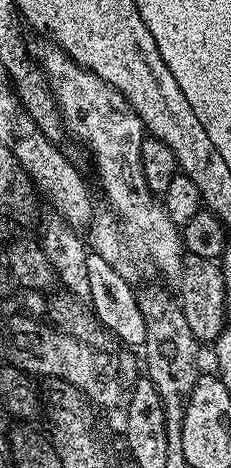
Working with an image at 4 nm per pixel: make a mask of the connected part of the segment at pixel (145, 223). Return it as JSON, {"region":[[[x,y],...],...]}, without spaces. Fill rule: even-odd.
{"region":[[[51,40],[41,43],[37,50],[35,47],[35,61],[47,79],[66,130],[68,128],[96,157],[96,174],[100,177],[104,198],[116,217],[116,222],[96,222],[91,227],[91,249],[127,282],[146,284],[159,274],[164,278],[179,279],[186,257],[182,234],[176,223],[168,219],[161,199],[152,194],[146,184],[141,150],[146,131],[138,112],[134,112],[118,88],[106,84],[106,80],[94,72],[83,70],[61,46]]]}

